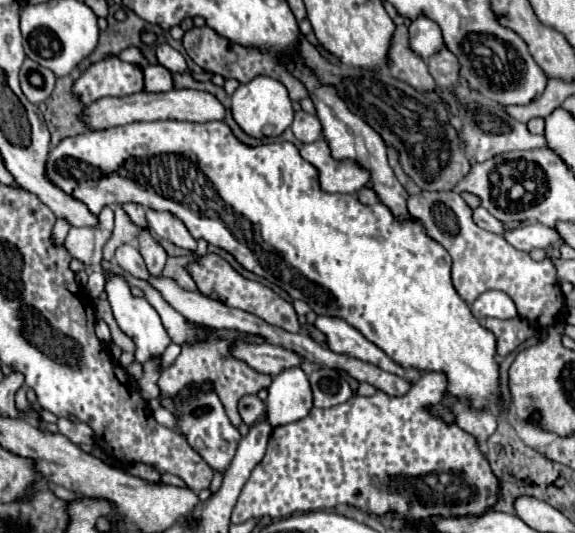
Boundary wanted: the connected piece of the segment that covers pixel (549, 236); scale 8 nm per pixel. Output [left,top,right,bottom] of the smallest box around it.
[503,224,559,252]

